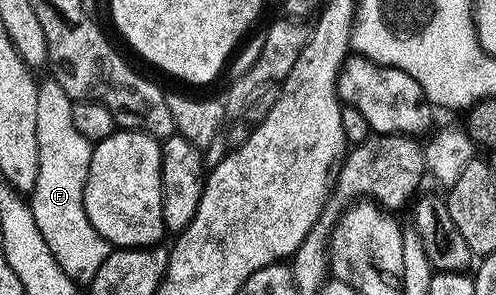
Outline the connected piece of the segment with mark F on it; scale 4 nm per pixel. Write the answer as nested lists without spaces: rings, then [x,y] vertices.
[[[55,80],[43,81],[38,87],[36,144],[40,148],[40,164],[36,172],[36,184],[28,194],[36,225],[52,256],[66,270],[74,272],[77,266],[97,268],[109,257],[112,246],[92,226],[85,211],[85,182],[94,147],[87,138],[80,136],[76,124],[72,124],[72,99]]]

